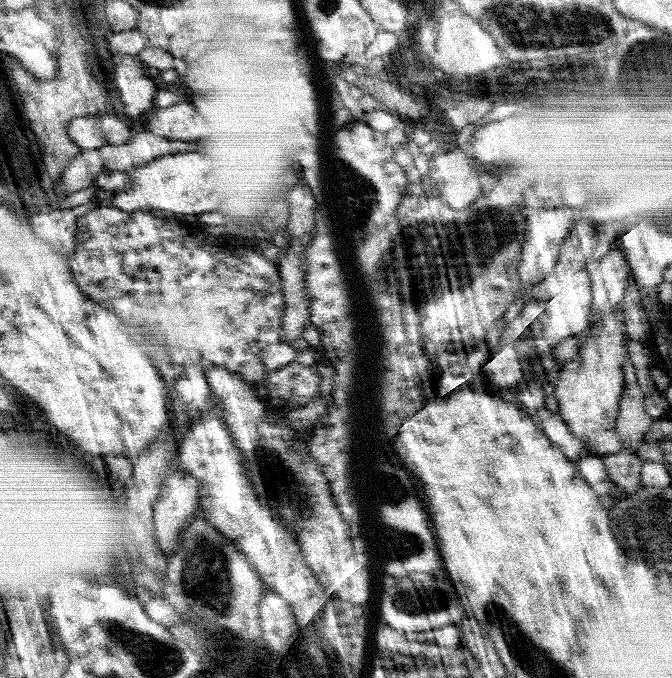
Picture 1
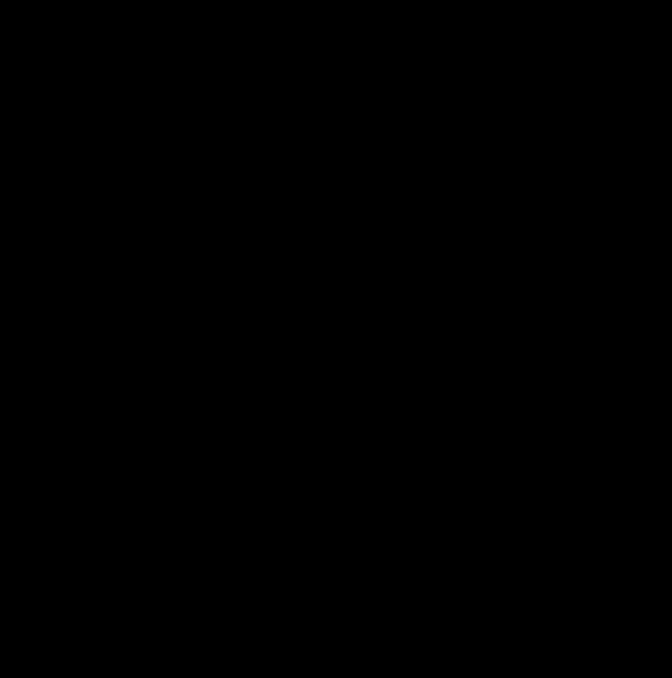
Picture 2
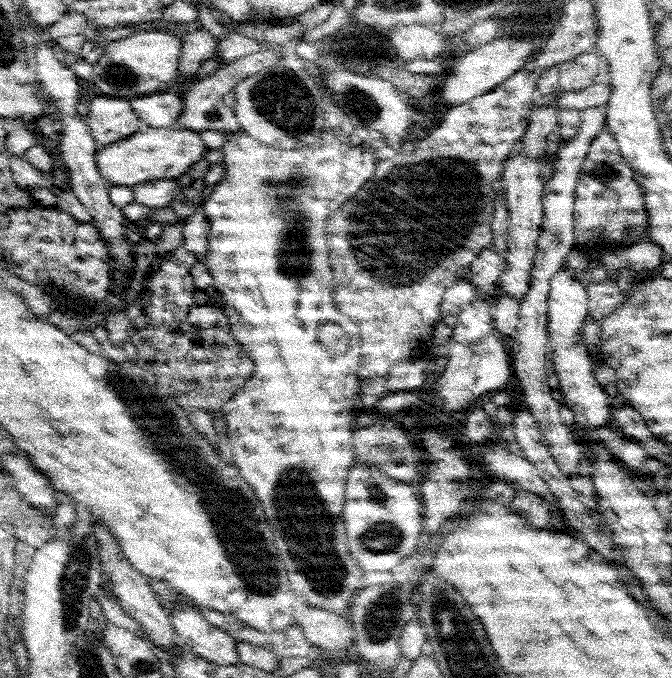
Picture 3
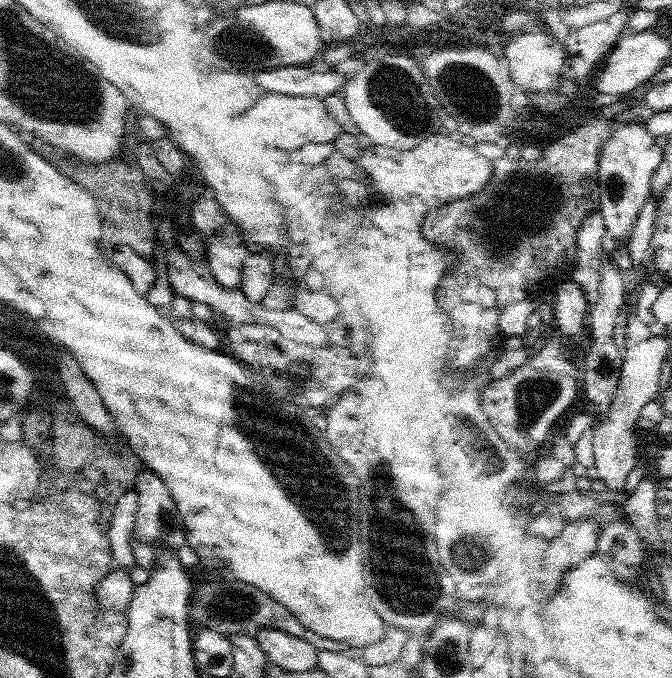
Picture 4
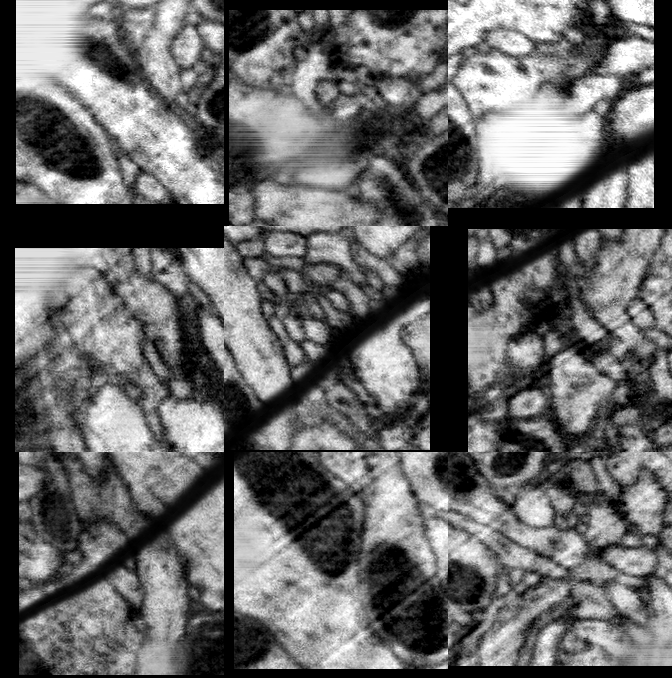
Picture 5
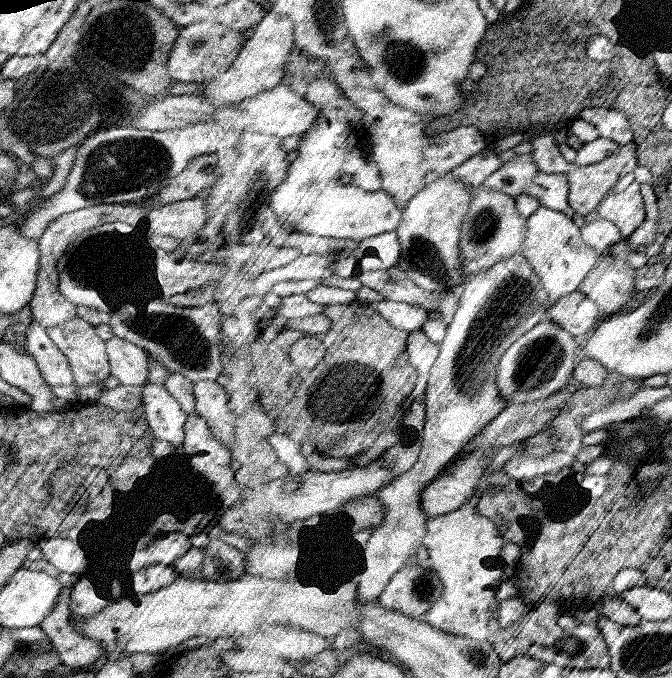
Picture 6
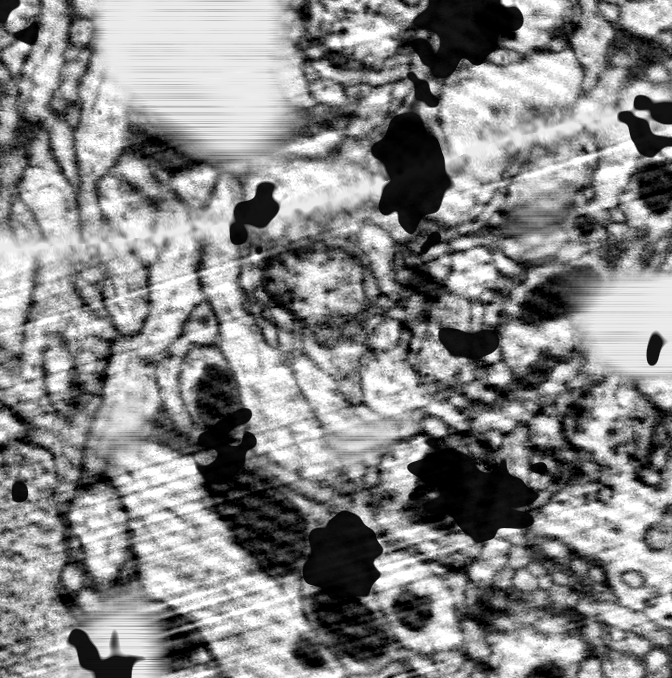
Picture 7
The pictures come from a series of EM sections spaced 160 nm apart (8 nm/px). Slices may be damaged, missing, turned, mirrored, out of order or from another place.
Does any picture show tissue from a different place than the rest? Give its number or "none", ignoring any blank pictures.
6

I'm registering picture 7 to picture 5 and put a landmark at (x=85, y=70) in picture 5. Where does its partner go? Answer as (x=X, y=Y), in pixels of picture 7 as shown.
(x=44, y=55)

